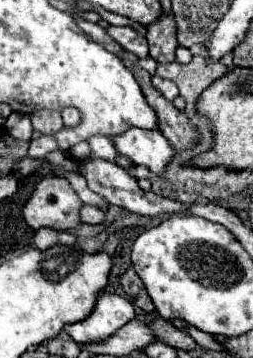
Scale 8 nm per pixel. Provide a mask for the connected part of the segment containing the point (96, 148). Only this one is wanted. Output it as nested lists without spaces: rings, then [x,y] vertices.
[[[94,136],[88,140],[90,142],[90,148],[92,148],[92,156],[94,158],[102,158],[102,160],[116,160],[118,156],[118,150],[114,148],[112,140],[110,138],[104,138],[104,136]]]

